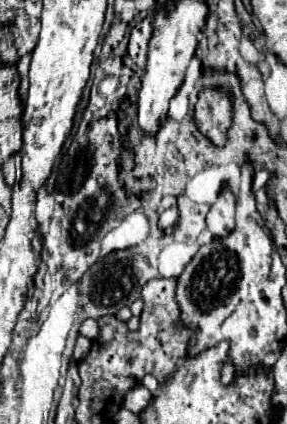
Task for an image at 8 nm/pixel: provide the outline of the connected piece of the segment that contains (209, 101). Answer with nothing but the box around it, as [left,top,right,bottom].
[195,89,231,145]

